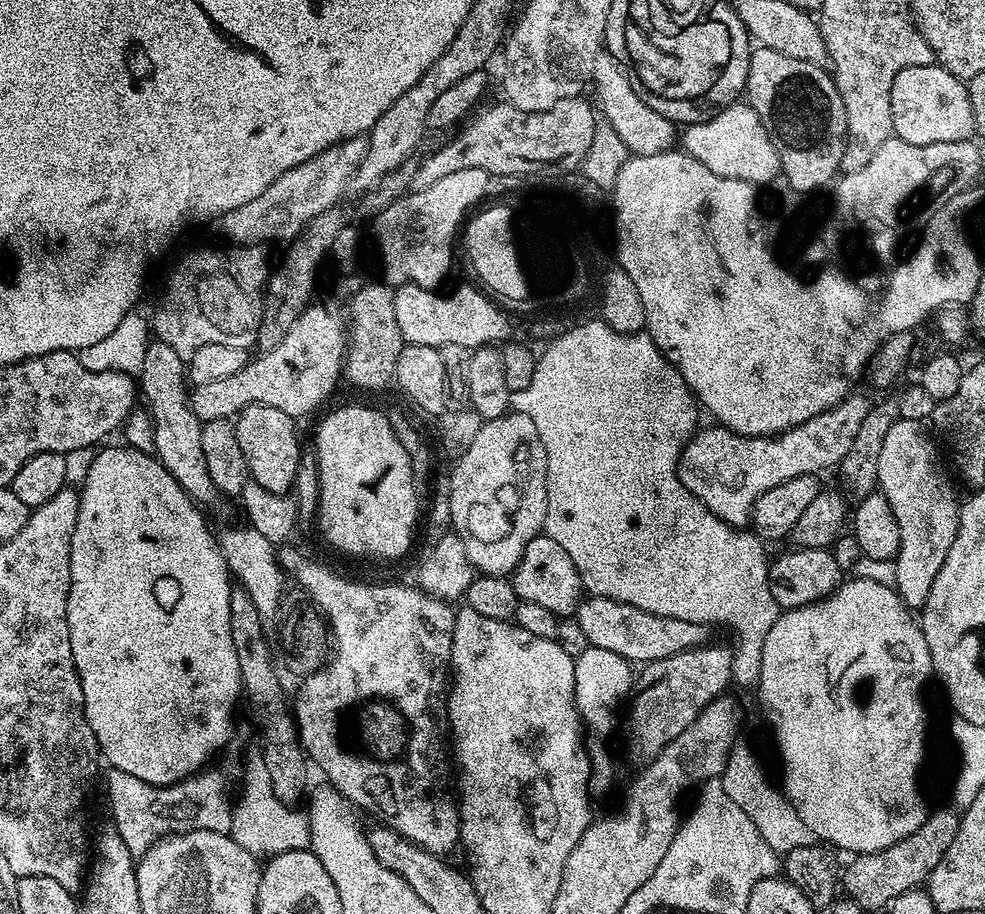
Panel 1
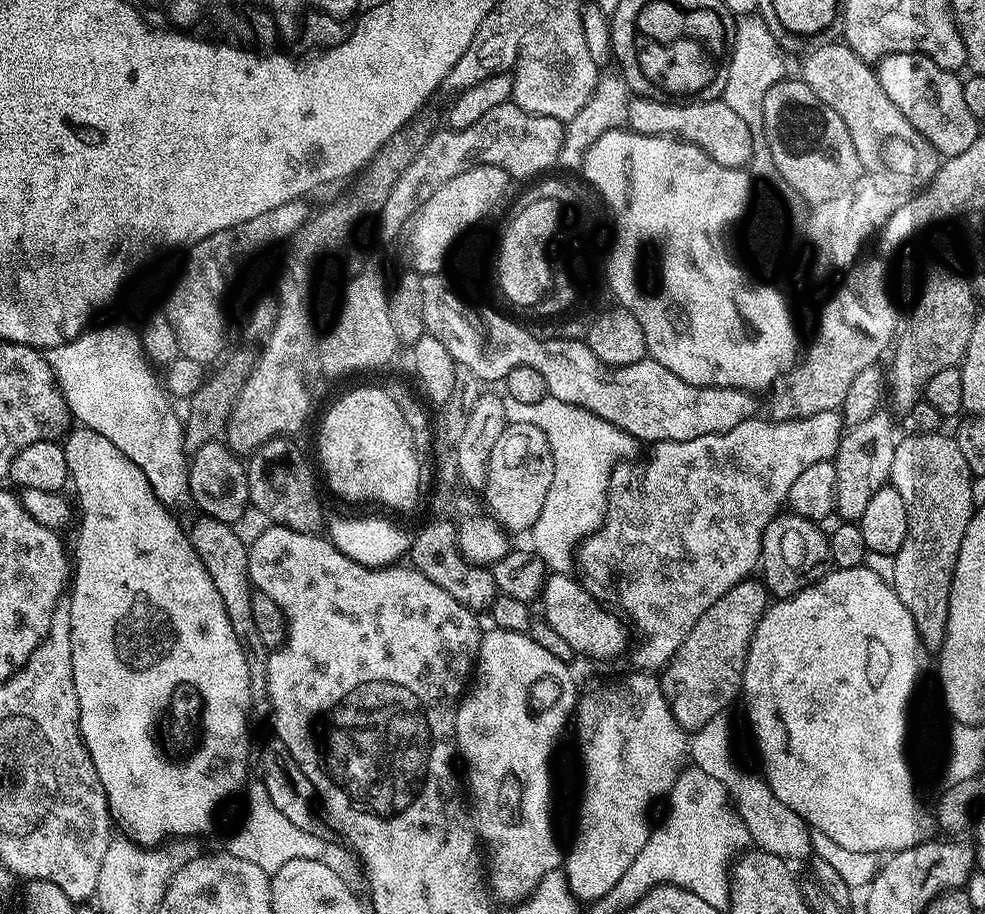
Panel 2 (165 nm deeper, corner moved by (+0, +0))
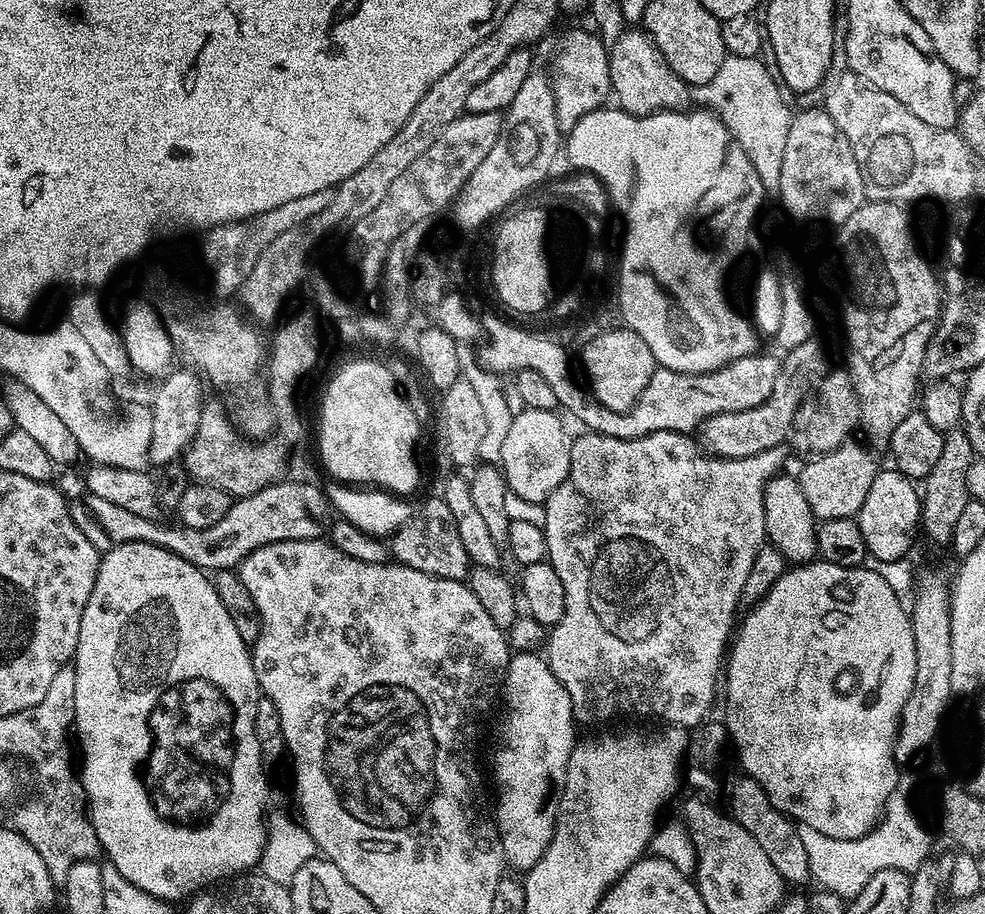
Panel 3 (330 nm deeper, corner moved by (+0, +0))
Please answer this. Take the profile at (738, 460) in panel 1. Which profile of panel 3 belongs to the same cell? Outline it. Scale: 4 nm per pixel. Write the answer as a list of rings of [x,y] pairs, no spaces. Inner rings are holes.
[[[585,431],[583,435],[571,441],[568,479],[563,480],[543,503],[546,560],[554,566],[564,591],[562,618],[551,625],[546,636],[548,665],[566,694],[570,694],[572,714],[577,725],[600,724],[603,720],[614,719],[619,712],[625,712],[628,716],[653,716],[656,722],[674,728],[695,730],[705,723],[707,716],[704,715],[711,710],[712,699],[718,696],[718,677],[734,630],[732,618],[736,607],[742,604],[742,586],[746,586],[746,574],[750,574],[750,566],[754,566],[754,554],[758,554],[760,547],[766,543],[763,492],[771,479],[781,475],[785,449],[771,448],[762,450],[762,454],[725,460],[723,456],[706,454],[691,435],[683,432],[655,432],[637,440],[610,438],[590,431]]]

